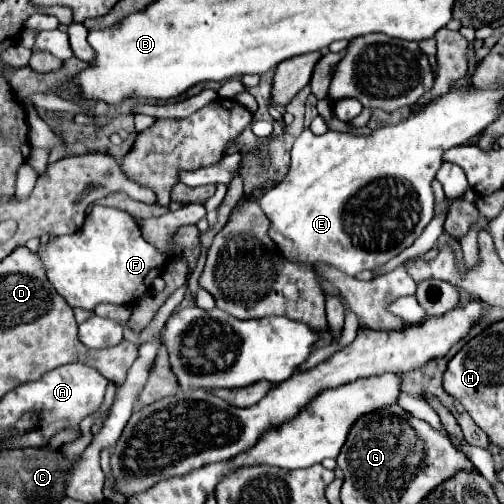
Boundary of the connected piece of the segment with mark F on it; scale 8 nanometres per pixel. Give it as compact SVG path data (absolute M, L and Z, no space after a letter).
M96 205L84 227L72 235L56 237L48 245L40 245L46 277L70 307L94 309L98 303L134 303L150 291L154 277L162 275L166 257L144 241L136 221L120 211Z

